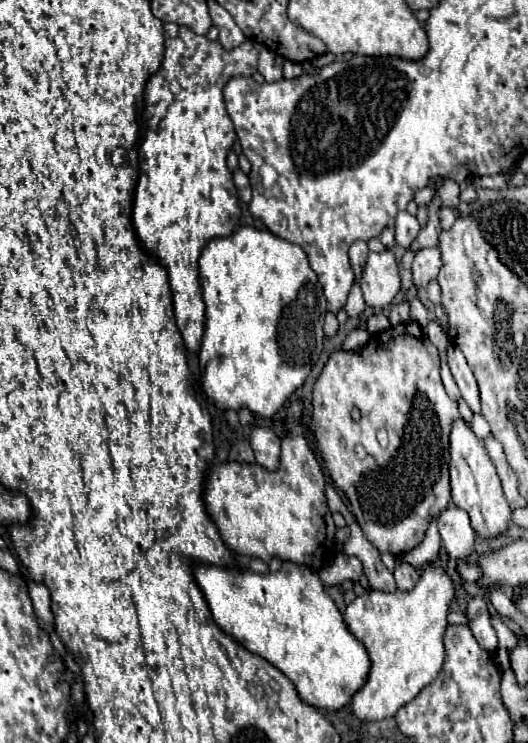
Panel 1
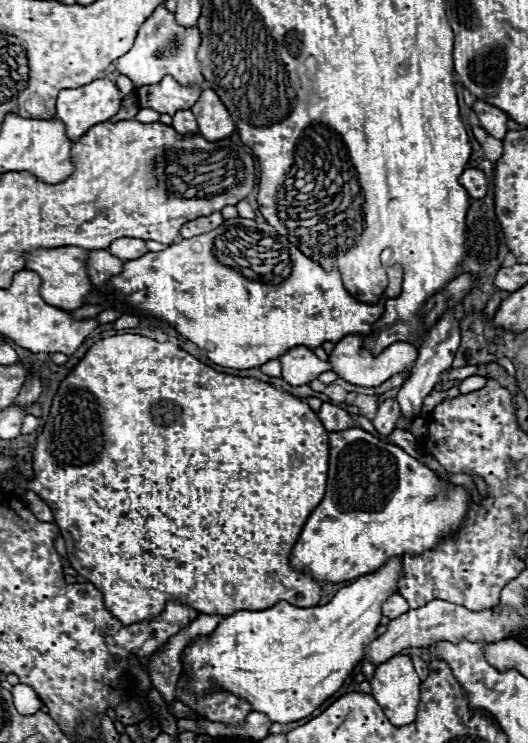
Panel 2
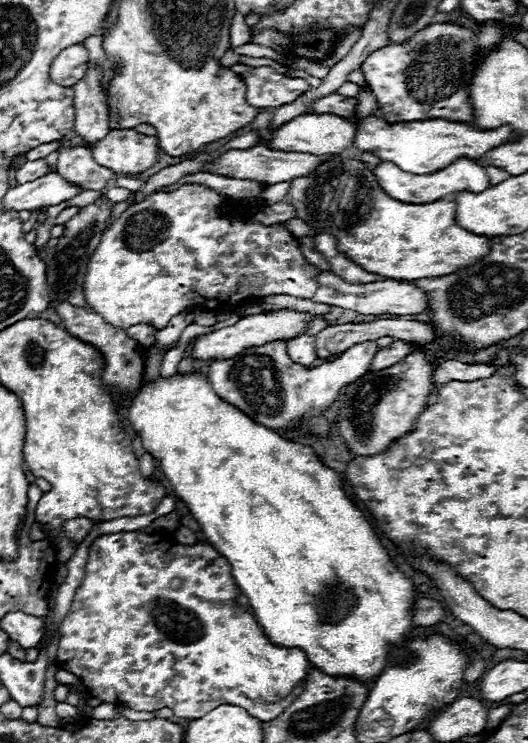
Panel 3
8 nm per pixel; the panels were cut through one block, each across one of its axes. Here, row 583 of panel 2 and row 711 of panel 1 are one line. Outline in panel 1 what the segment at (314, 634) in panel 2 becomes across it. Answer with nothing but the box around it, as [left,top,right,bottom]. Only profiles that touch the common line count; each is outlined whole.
[344,566,456,720]

